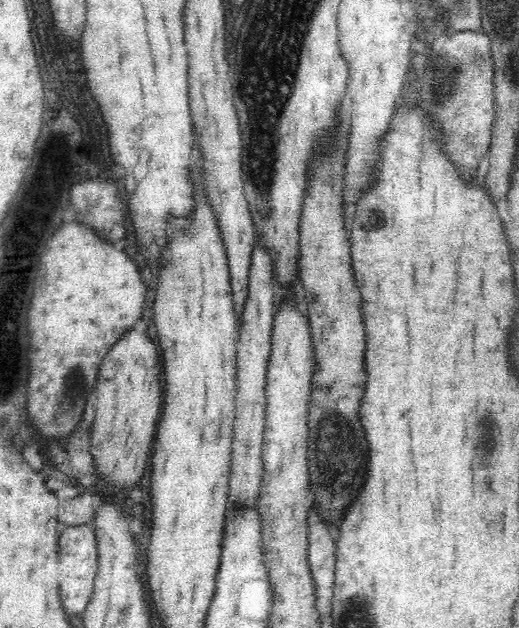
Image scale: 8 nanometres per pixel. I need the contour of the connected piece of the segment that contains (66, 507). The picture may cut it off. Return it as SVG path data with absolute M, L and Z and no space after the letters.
M77 482L66 483L62 489L56 489L58 495L58 521L66 525L82 525L92 521L95 511L97 498L85 491Z

